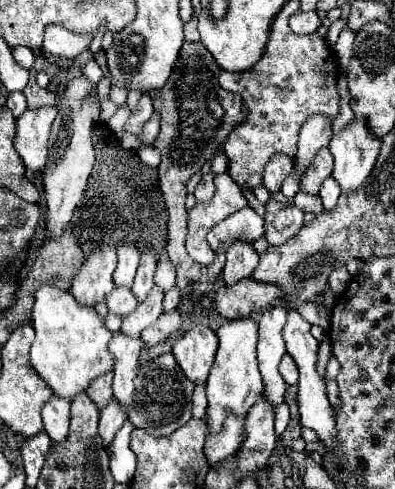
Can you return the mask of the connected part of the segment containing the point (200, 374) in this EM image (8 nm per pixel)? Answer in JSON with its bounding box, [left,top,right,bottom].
[172,324,218,384]

